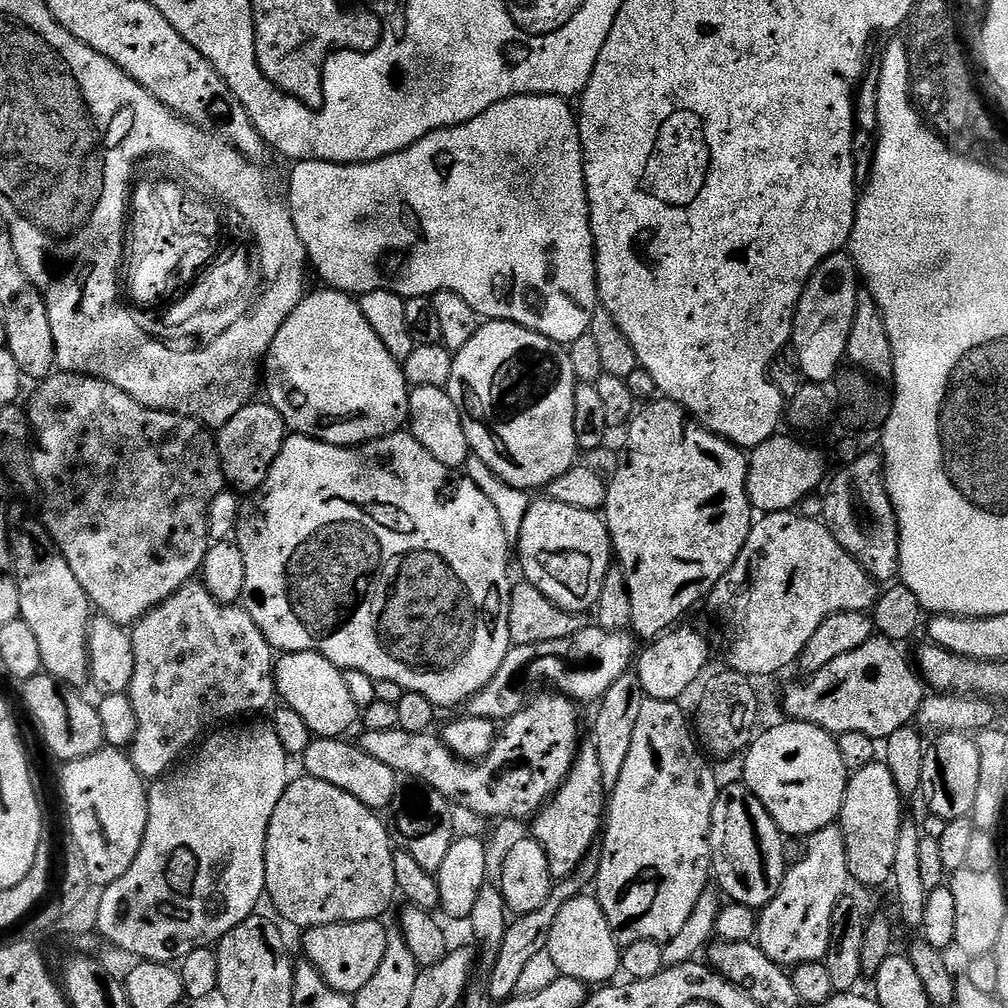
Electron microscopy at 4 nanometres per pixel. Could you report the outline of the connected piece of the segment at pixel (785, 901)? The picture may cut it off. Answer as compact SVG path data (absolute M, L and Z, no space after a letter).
M839 823L828 824L822 830L818 830L813 836L807 837L808 849L804 857L796 865L789 867L784 873L784 881L778 890L776 897L762 909L756 921L755 943L776 964L781 966L795 966L797 964L815 964L823 961L828 954L830 946L830 934L832 933L832 919L834 910L845 899L844 892L850 885L848 875L848 859L846 858L846 842L844 831Z

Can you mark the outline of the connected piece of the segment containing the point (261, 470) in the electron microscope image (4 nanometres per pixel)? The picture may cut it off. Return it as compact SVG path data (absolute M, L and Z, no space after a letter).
M253 402L247 408L238 410L226 426L218 429L215 437L216 448L220 451L220 470L225 481L228 480L233 489L240 494L251 494L259 490L262 482L266 482L266 474L270 474L270 466L274 466L274 458L278 458L278 450L282 450L286 425L278 410L267 402Z

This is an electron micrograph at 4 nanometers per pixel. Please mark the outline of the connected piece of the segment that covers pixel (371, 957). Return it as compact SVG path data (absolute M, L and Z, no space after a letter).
M380 920L350 922L349 924L327 924L309 928L303 933L304 952L307 963L320 971L320 976L335 992L355 994L374 978L382 958L386 954L389 929L383 928Z

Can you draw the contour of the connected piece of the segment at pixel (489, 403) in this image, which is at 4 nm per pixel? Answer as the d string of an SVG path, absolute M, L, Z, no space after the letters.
M508 320L481 323L474 338L452 358L450 395L458 398L460 419L464 421L469 449L502 482L515 488L543 489L554 478L566 474L576 463L578 441L574 430L574 394L577 378L569 353L550 338L531 332Z

